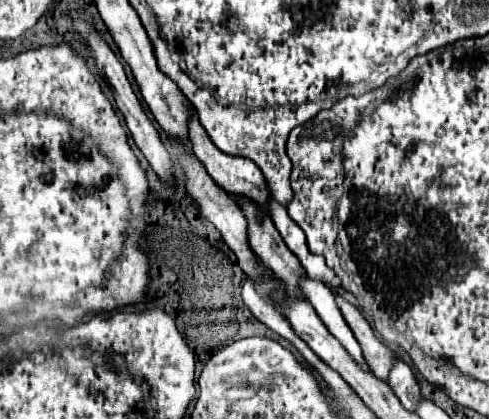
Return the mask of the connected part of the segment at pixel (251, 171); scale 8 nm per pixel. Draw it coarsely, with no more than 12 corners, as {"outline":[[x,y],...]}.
{"outline":[[196,113],[188,141],[210,177],[230,195],[262,205],[268,185],[254,161],[216,149]]}

